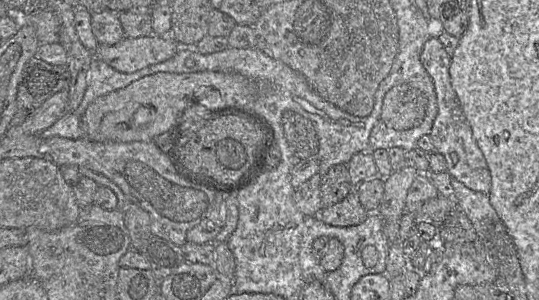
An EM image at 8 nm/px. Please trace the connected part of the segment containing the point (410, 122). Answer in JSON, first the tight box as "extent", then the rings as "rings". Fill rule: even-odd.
{"extent":[380,82,426,129],"rings":[[[401,82],[386,93],[380,120],[390,129],[413,129],[424,120],[426,109],[426,98],[417,83]]]}

